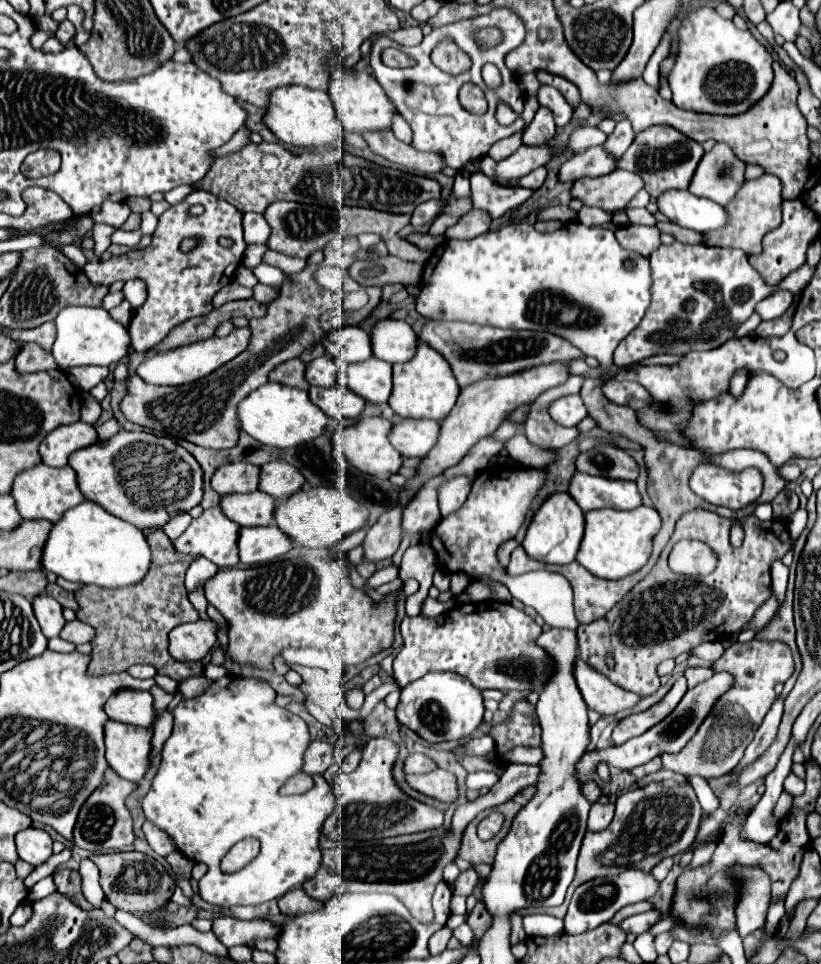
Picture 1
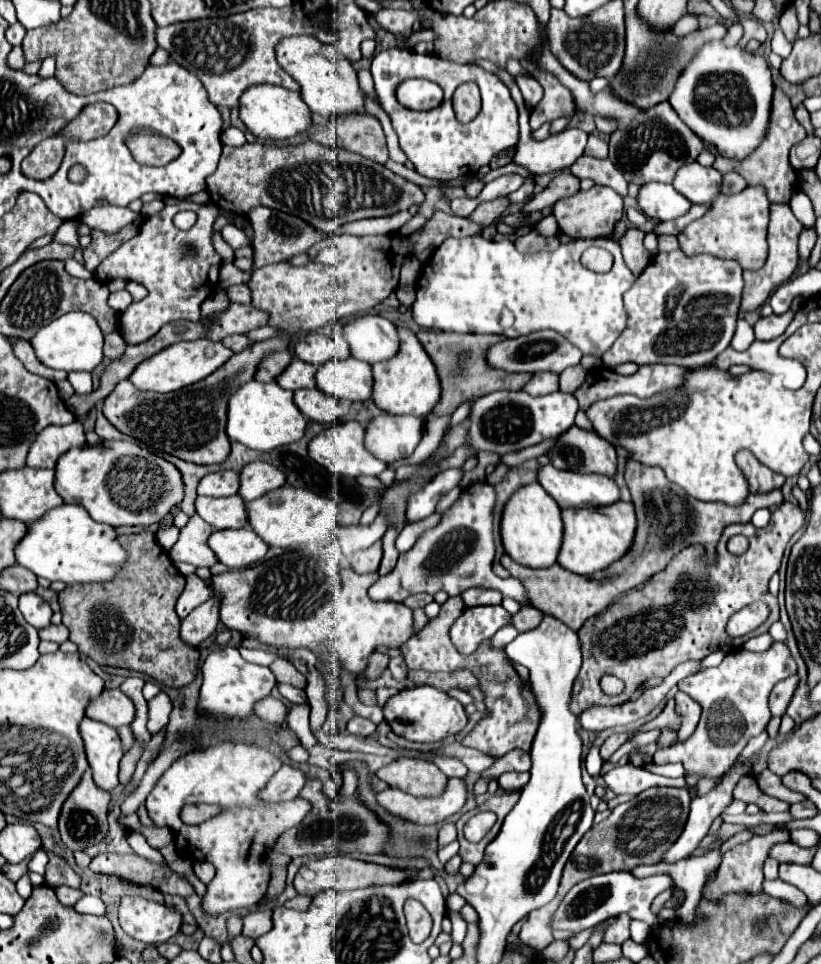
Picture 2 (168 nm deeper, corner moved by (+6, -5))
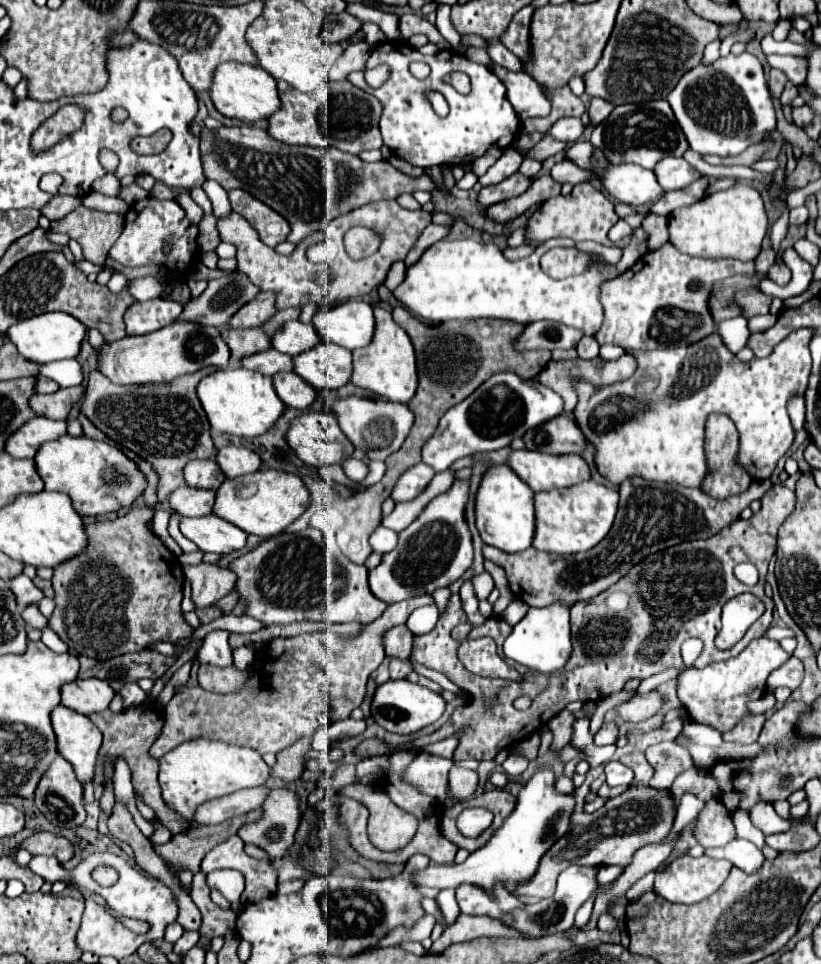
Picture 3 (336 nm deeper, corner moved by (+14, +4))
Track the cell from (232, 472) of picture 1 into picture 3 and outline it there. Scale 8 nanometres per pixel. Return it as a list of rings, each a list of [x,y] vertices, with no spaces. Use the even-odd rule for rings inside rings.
[[[198,459],[198,461],[188,461],[184,467],[184,481],[190,487],[200,487],[200,489],[218,489],[226,477],[220,473],[218,463],[214,459]]]

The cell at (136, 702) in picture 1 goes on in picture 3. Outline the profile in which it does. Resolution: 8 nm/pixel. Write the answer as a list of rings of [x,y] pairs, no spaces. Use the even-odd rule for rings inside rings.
[[[98,677],[76,679],[60,687],[60,703],[82,715],[106,709],[112,697],[114,697],[112,687]]]

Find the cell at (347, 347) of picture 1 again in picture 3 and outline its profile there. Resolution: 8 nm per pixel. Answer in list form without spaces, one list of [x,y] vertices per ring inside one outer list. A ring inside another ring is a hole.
[[[286,321],[272,337],[270,343],[276,351],[286,355],[298,355],[306,349],[312,349],[318,343],[318,333],[312,329],[312,325],[306,325],[302,321]]]

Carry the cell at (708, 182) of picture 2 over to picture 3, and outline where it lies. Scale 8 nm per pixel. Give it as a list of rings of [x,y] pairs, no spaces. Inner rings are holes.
[[[664,157],[662,161],[658,161],[658,165],[654,167],[654,175],[664,191],[684,189],[692,181],[700,179],[700,173],[690,163],[678,157]]]

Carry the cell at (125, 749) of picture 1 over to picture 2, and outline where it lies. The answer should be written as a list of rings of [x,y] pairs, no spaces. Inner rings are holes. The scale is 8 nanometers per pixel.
[[[90,718],[82,720],[80,730],[86,742],[86,756],[94,774],[94,782],[102,790],[114,790],[120,784],[118,772],[120,760],[124,756],[118,730],[102,722],[94,722]]]

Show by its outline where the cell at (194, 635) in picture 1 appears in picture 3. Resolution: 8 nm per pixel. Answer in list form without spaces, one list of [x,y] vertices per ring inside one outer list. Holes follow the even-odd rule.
[[[216,563],[184,565],[184,577],[192,585],[192,601],[196,607],[206,607],[222,599],[236,585],[236,575]]]

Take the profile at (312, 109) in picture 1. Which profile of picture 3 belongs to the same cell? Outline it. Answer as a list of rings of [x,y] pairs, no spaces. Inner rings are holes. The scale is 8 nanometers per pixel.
[[[226,61],[216,67],[208,95],[214,107],[224,117],[240,119],[240,121],[266,119],[270,113],[276,113],[276,109],[280,109],[276,81],[270,77],[270,73],[266,73],[258,65],[248,65],[248,63],[238,63],[238,61]]]

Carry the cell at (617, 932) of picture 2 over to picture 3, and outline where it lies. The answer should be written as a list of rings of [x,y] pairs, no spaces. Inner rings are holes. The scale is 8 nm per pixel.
[[[602,913],[600,917],[598,917],[598,929],[600,931],[610,931],[610,929],[614,929],[614,927],[622,927],[624,925],[624,919],[614,919],[612,915],[608,915],[608,913]]]

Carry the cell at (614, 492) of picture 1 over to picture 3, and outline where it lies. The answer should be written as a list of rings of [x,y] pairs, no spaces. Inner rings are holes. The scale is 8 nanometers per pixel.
[[[512,451],[508,467],[532,491],[564,489],[590,479],[590,469],[580,455],[546,455],[536,451]]]

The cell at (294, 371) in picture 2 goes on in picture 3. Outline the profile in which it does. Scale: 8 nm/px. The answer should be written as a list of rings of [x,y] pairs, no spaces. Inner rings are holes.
[[[266,349],[260,353],[254,353],[250,357],[244,357],[240,361],[242,367],[264,373],[264,375],[274,375],[278,371],[292,371],[292,357],[278,353],[276,349]]]

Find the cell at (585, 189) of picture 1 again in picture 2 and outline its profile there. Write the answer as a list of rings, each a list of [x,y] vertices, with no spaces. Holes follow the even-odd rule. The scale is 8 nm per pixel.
[[[592,186],[590,190],[580,190],[570,198],[562,198],[554,204],[552,214],[560,220],[560,232],[574,238],[600,238],[614,230],[614,224],[622,218],[622,196],[610,186]]]

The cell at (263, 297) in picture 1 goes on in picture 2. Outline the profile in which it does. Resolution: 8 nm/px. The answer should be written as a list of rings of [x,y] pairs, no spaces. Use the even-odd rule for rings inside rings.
[[[246,284],[230,286],[228,294],[230,294],[232,302],[238,302],[238,304],[250,304],[252,302],[252,294],[250,294],[250,288]]]

